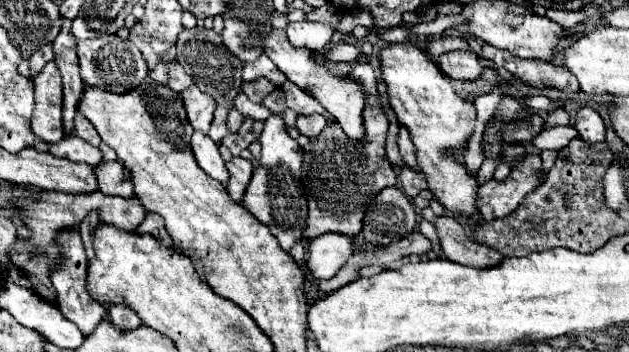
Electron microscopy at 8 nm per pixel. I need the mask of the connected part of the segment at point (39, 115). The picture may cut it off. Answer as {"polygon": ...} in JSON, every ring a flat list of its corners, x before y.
{"polygon":[[55,62,45,64,45,68,33,78,33,84,35,84,35,110,31,118,33,134,47,144,59,142,65,138,65,128,61,74]]}

